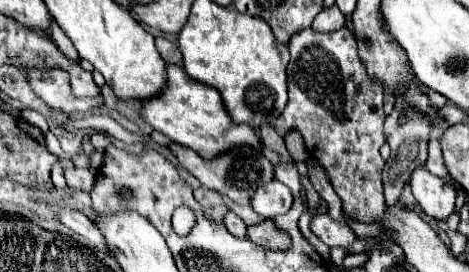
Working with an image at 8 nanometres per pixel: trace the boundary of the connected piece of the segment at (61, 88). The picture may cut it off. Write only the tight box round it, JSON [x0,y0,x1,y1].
[26,67,102,117]

